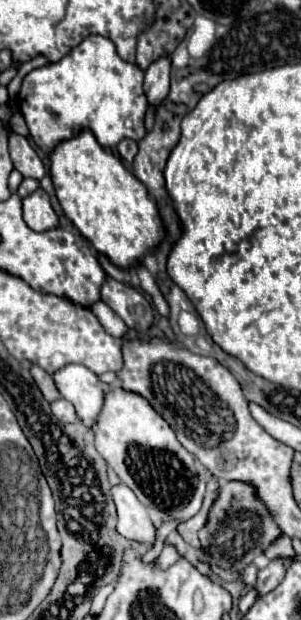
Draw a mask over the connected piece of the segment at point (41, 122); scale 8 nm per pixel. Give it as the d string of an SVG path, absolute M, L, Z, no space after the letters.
M92 34L92 36L84 38L76 48L72 48L60 62L50 62L42 68L28 72L22 80L22 88L20 88L16 100L18 100L22 116L26 118L34 144L40 150L44 150L46 154L50 154L52 148L60 140L66 140L66 138L78 134L82 128L92 130L92 134L96 136L100 146L112 148L124 138L140 140L146 134L144 116L148 110L148 98L144 94L142 80L144 80L144 72L136 64L122 60L116 54L116 46L112 40Z

